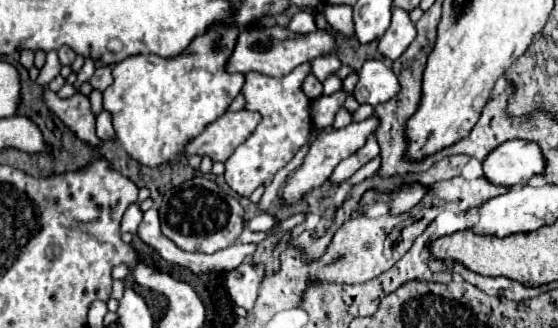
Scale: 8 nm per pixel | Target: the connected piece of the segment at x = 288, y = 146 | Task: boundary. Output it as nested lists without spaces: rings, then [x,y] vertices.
[[[300,64],[290,74],[282,78],[272,78],[258,72],[246,74],[244,84],[244,98],[246,98],[246,110],[258,112],[262,116],[262,122],[256,126],[256,130],[250,134],[250,138],[240,144],[234,154],[226,160],[226,172],[224,178],[230,184],[232,190],[236,190],[240,196],[250,196],[260,184],[270,184],[272,176],[286,166],[294,152],[308,142],[310,134],[310,100],[302,92],[302,80],[310,72],[310,64]]]

